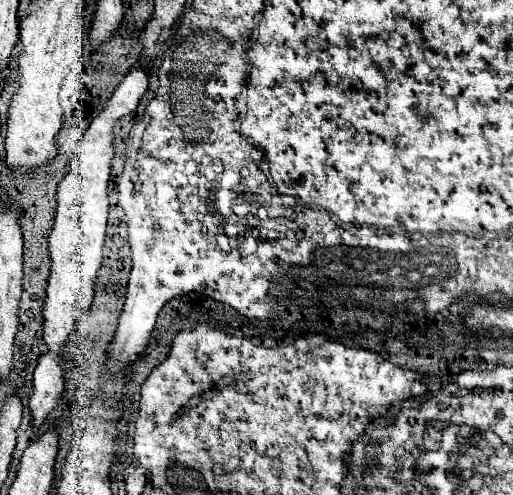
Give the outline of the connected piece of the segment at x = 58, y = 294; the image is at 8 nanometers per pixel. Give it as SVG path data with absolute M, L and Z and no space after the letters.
M132 67L128 75L120 81L114 95L108 101L108 107L92 121L86 135L80 139L74 159L70 163L70 173L58 185L58 209L56 223L50 233L50 255L52 269L48 277L46 289L46 305L44 305L44 341L48 345L48 353L40 355L36 371L34 371L34 391L30 397L30 409L34 417L34 427L40 427L48 413L56 407L62 391L62 367L60 367L60 349L66 343L66 337L74 329L74 323L84 317L92 303L96 273L102 261L102 245L106 235L106 219L108 219L108 179L110 179L110 163L114 157L112 149L112 127L114 123L130 115L140 97L148 89L148 77L140 67Z

